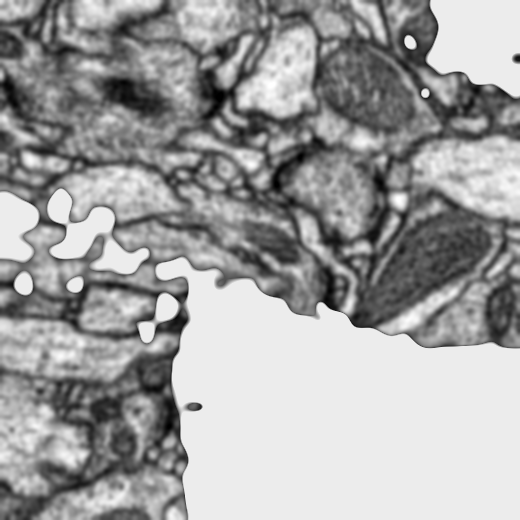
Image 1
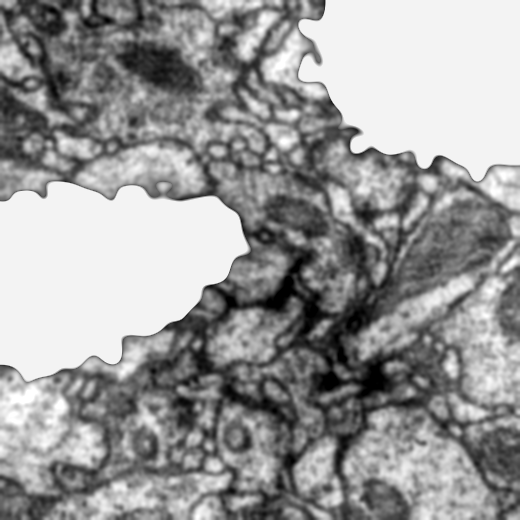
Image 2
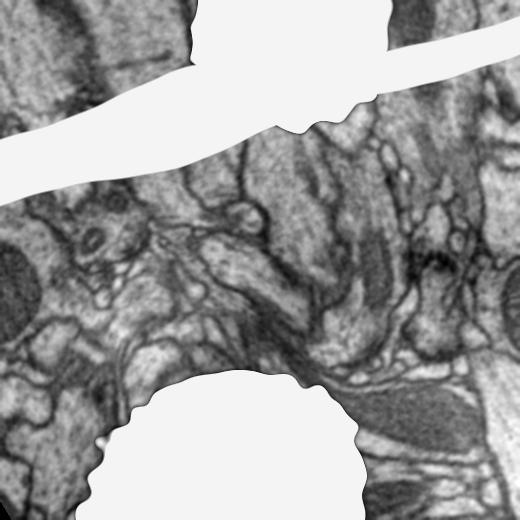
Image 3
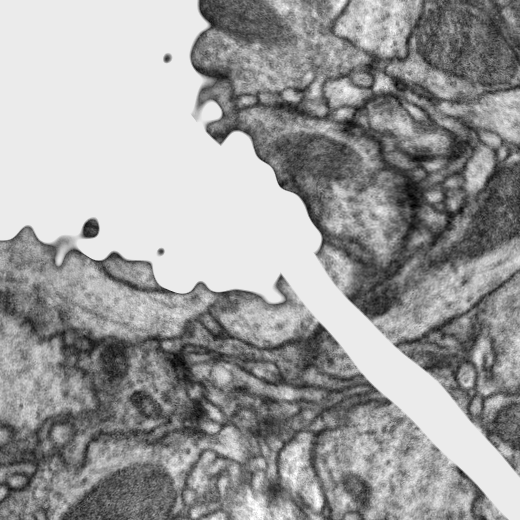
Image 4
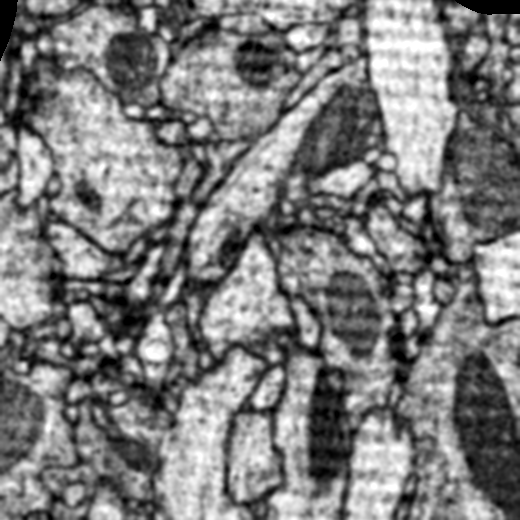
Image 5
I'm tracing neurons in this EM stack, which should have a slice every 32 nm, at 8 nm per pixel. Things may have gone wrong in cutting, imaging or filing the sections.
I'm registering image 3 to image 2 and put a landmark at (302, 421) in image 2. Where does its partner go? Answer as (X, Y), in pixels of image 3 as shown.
(183, 323)

